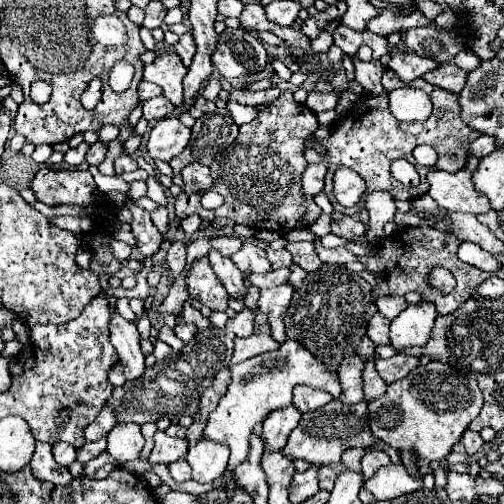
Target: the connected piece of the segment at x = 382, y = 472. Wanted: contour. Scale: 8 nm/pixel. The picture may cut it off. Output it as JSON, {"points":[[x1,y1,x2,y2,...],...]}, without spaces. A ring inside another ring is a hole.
{"points":[[402,462,400,464,388,464,388,466,378,468,376,474,364,482,364,486,378,500,398,498,402,494,410,494,410,492,422,488,422,476,408,474,408,470]]}

